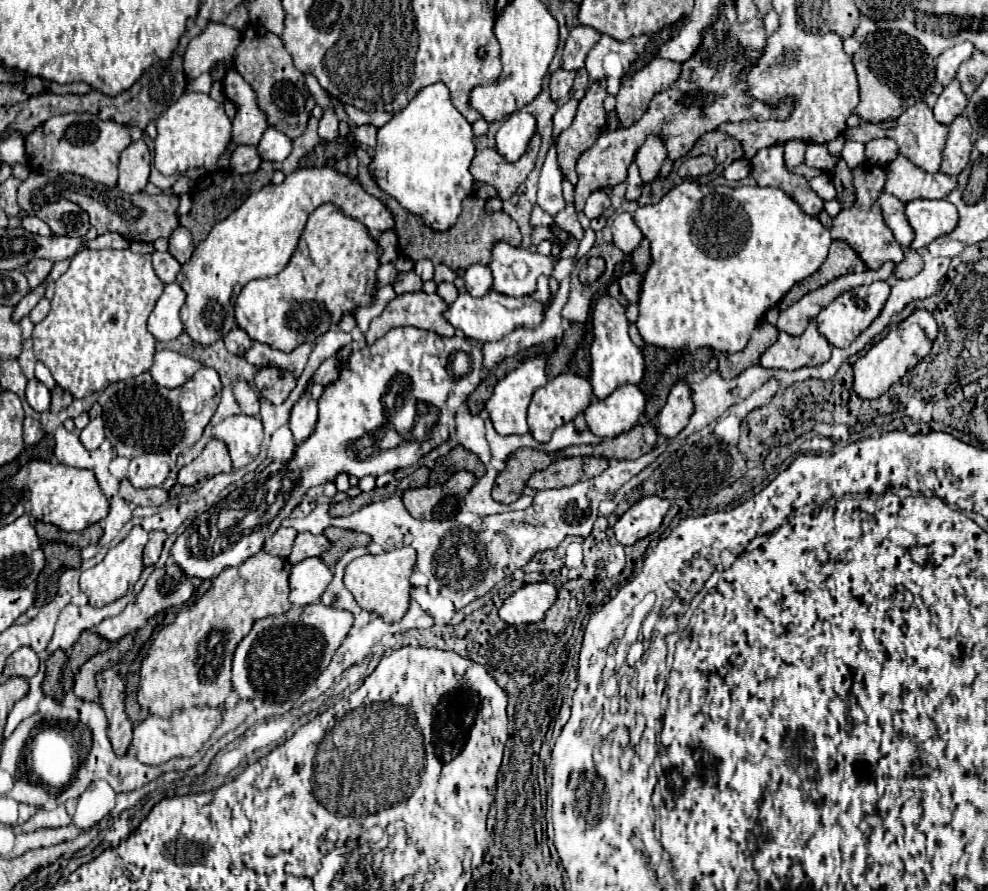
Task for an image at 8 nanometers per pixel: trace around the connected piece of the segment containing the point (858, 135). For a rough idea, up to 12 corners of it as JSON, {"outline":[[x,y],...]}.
{"outline":[[926,103],[896,125],[862,123],[844,133],[862,143],[890,137],[900,155],[928,173],[940,167],[948,127]]}

